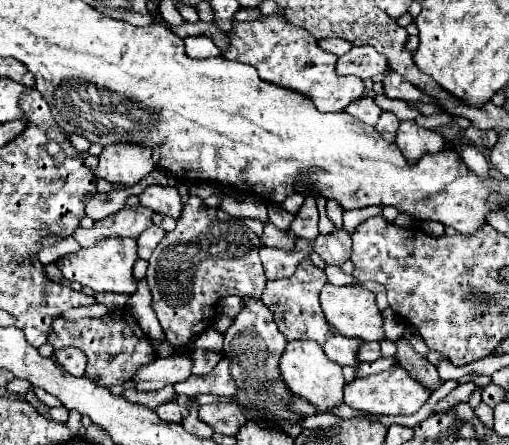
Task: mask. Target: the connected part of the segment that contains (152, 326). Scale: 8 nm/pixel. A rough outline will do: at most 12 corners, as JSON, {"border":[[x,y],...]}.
{"border":[[146,278],[129,297],[127,307],[143,333],[157,343],[166,337],[151,309]]}

